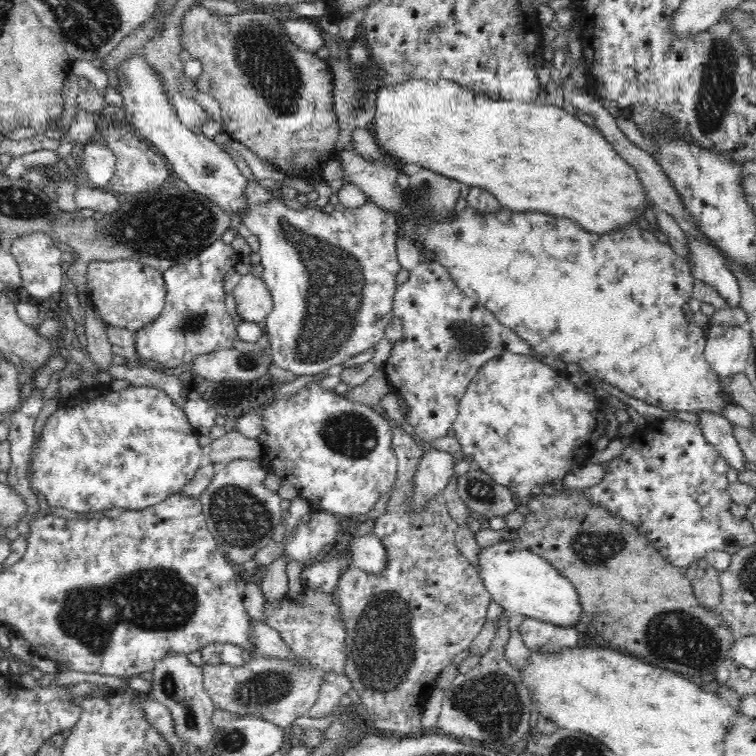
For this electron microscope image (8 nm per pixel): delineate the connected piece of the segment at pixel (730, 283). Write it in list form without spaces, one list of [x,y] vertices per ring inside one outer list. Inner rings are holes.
[[[690,238],[689,242],[693,252],[691,269],[695,278],[715,288],[724,299],[724,306],[738,308],[741,303],[740,287],[720,255],[716,255],[716,251],[712,251],[712,247],[706,243],[700,243],[694,238]]]

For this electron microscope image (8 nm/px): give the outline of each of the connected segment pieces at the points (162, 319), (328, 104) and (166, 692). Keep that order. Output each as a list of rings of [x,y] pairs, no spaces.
[[[220,239],[209,246],[207,253],[192,259],[188,265],[177,264],[163,271],[165,307],[156,320],[133,333],[134,349],[140,361],[154,361],[162,366],[162,370],[171,369],[191,363],[214,350],[232,347],[232,341],[237,336],[236,321],[226,309],[222,280],[241,258],[231,244]]]
[[[196,2],[192,10],[188,12],[186,20],[184,20],[184,27],[186,27],[183,28],[185,30],[183,34],[184,56],[200,60],[203,66],[203,72],[199,76],[199,87],[197,89],[199,92],[208,93],[219,103],[223,131],[232,140],[245,144],[251,151],[257,153],[261,160],[280,168],[289,176],[312,176],[316,173],[321,174],[322,168],[329,160],[330,150],[336,144],[336,140],[341,131],[339,118],[335,111],[334,75],[328,60],[321,54],[302,50],[295,42],[292,42],[288,31],[285,29],[286,27],[282,24],[282,20],[278,16],[274,16],[274,14],[268,14],[268,12],[242,12],[242,14],[238,12],[237,14],[221,16],[210,13],[206,8],[203,8],[202,5]]]
[[[168,652],[153,664],[151,672],[149,696],[171,710],[178,736],[191,746],[208,744],[215,732],[210,720],[216,708],[203,683],[203,667],[192,664],[185,652]]]

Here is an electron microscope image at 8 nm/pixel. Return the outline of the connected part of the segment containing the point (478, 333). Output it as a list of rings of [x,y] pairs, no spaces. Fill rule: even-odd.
[[[424,261],[410,271],[409,279],[399,286],[394,299],[393,316],[403,324],[404,338],[393,348],[384,368],[388,373],[391,391],[404,398],[409,405],[407,422],[414,427],[419,442],[430,443],[436,438],[447,436],[448,430],[456,421],[459,407],[468,390],[468,386],[475,379],[478,372],[490,361],[501,356],[504,352],[516,355],[527,355],[551,368],[565,371],[567,363],[556,356],[545,356],[518,336],[509,326],[502,324],[493,312],[483,304],[466,296],[444,266],[438,261]],[[452,350],[460,350],[464,360],[448,360],[448,374],[444,370],[444,360],[450,356]]]

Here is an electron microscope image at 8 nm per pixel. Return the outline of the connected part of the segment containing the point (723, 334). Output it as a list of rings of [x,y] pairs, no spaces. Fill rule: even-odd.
[[[746,326],[708,327],[705,360],[720,377],[744,373],[751,350],[751,334]]]

